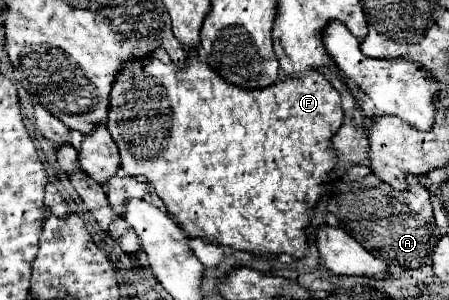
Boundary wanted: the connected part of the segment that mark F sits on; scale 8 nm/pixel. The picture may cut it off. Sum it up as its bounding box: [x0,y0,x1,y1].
[108,48,342,258]

